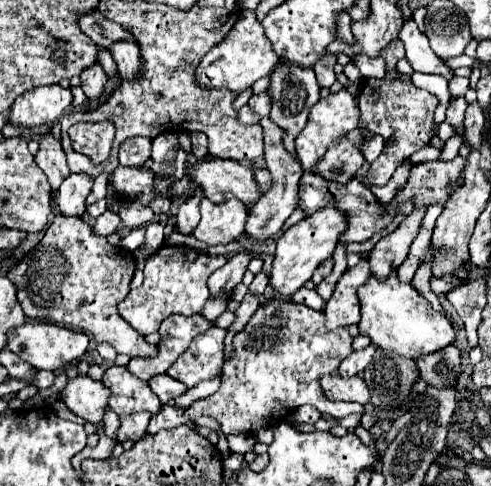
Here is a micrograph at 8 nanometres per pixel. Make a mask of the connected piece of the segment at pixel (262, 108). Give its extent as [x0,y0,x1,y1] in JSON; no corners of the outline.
[249,92,271,116]

